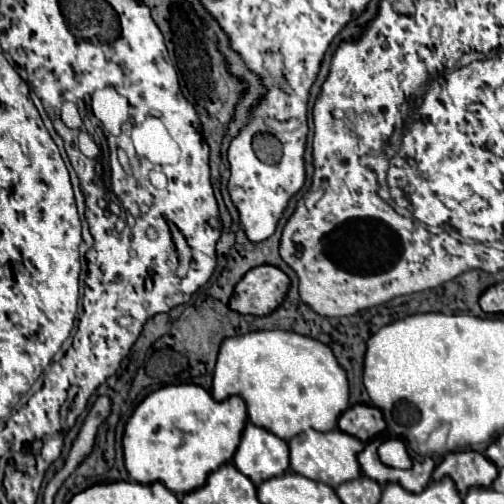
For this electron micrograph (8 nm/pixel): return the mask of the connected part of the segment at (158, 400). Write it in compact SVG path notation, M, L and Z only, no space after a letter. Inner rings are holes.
M195 384L159 388L135 408L125 426L125 468L137 482L163 482L171 492L191 492L203 486L211 470L233 460L245 420L247 408L239 396L215 402L207 390Z

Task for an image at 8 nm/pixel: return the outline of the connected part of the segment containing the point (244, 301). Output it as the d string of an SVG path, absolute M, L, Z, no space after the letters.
M275 266L251 268L229 300L229 308L239 314L265 316L271 314L281 302L289 288L289 278Z

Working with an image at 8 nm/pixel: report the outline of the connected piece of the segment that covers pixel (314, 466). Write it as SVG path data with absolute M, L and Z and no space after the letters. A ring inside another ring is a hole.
M305 430L297 436L293 436L289 442L289 460L291 460L291 470L311 478L315 482L323 482L331 488L337 488L339 484L353 480L361 474L357 454L363 450L363 442L357 438L351 438L349 434L343 434L341 430L331 430L331 432L317 432L317 430Z

